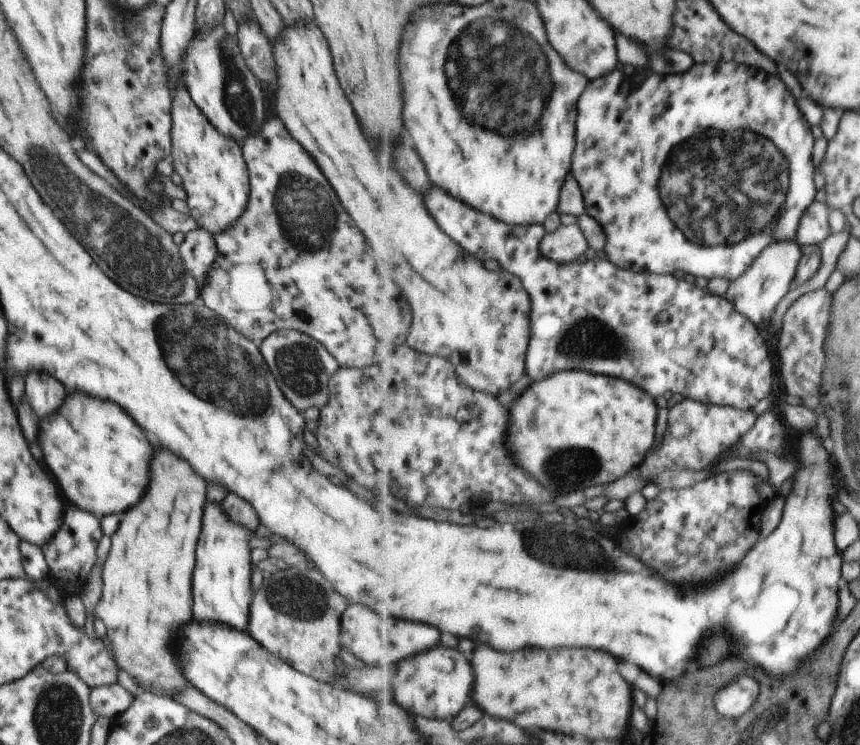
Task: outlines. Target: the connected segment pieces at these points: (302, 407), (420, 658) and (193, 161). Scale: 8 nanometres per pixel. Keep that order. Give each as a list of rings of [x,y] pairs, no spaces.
[[[295,330],[276,331],[261,340],[258,352],[281,395],[299,413],[303,414],[311,407],[320,409],[327,402],[328,378],[339,366],[333,355],[318,340]]]
[[[439,646],[433,652],[420,652],[395,663],[395,702],[415,716],[427,716],[437,720],[453,720],[465,704],[471,700],[475,674],[465,654],[457,648]]]
[[[175,85],[170,102],[171,142],[169,163],[180,176],[183,198],[196,226],[215,236],[230,227],[244,209],[248,172],[239,142],[217,132],[199,112],[184,85]]]

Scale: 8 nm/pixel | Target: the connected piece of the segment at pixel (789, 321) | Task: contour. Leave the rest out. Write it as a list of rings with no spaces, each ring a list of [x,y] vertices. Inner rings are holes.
[[[825,288],[801,295],[786,312],[781,332],[777,336],[778,355],[780,356],[780,373],[782,382],[789,394],[799,398],[815,396],[821,388],[823,370],[826,370],[826,344],[831,324],[832,294]]]

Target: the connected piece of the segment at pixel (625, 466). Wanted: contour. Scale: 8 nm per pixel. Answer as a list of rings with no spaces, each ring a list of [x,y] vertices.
[[[559,371],[557,376],[549,376],[549,380],[541,380],[541,382],[532,382],[533,386],[525,389],[525,394],[521,394],[515,404],[511,406],[511,424],[509,424],[509,448],[513,448],[513,456],[517,456],[515,460],[517,465],[520,465],[522,469],[527,469],[528,473],[534,479],[539,481],[542,485],[545,484],[546,488],[557,492],[557,496],[561,495],[561,488],[563,488],[563,494],[575,490],[577,486],[581,490],[599,485],[608,485],[619,479],[622,479],[625,475],[629,475],[629,472],[639,466],[645,458],[645,454],[651,450],[653,442],[655,442],[655,432],[657,432],[657,404],[655,400],[645,394],[643,390],[635,388],[634,384],[625,382],[625,380],[619,380],[619,378],[609,378],[609,376],[601,376],[601,374],[590,373],[587,371]]]

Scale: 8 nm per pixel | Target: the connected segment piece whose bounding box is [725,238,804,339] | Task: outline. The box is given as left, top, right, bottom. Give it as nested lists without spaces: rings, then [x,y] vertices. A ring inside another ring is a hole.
[[[779,239],[773,241],[757,258],[756,262],[740,276],[729,284],[725,296],[735,305],[736,311],[745,315],[761,329],[760,333],[766,339],[775,339],[772,331],[768,330],[768,322],[772,319],[774,310],[779,306],[794,282],[793,277],[804,250],[795,239]]]

